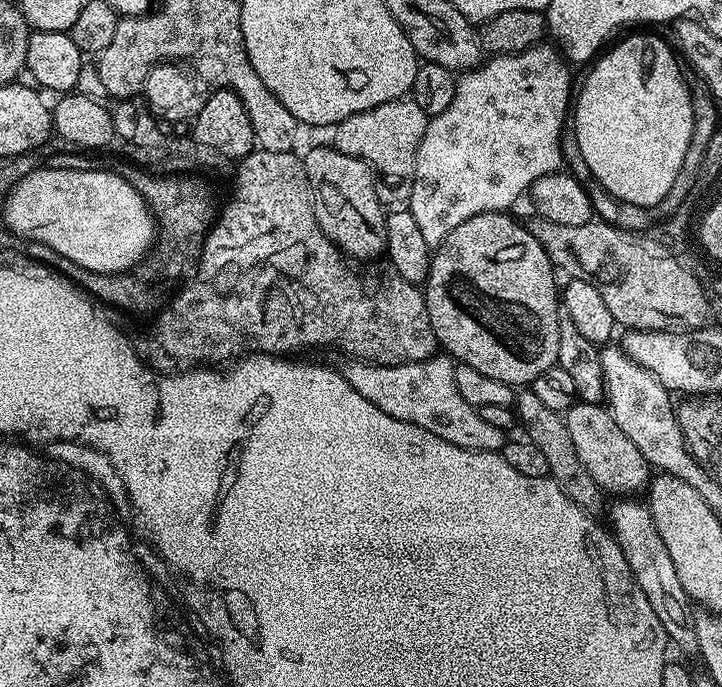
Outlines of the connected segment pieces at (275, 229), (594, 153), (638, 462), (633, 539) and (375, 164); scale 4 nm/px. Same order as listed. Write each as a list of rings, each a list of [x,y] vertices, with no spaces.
[[[257,147],[249,156],[244,157],[235,165],[236,189],[228,201],[223,201],[218,215],[212,222],[208,234],[204,238],[204,245],[200,251],[200,258],[196,261],[196,270],[190,279],[173,295],[172,299],[160,309],[158,315],[151,321],[145,336],[135,337],[134,347],[136,355],[155,372],[163,376],[178,376],[182,372],[190,372],[197,366],[220,366],[227,356],[240,358],[245,354],[288,354],[299,348],[337,348],[344,352],[345,357],[355,357],[357,360],[366,360],[373,366],[395,366],[425,360],[437,355],[438,345],[436,335],[430,326],[430,314],[426,310],[423,291],[417,285],[406,282],[397,272],[389,271],[388,276],[381,280],[367,280],[360,272],[351,268],[349,257],[337,248],[330,237],[318,226],[316,216],[312,212],[310,203],[310,189],[303,159],[295,151],[275,152]]]
[[[628,36],[621,44],[613,43],[613,48],[609,47],[587,69],[588,77],[581,88],[579,85],[570,112],[571,127],[578,134],[578,150],[582,150],[593,178],[608,192],[621,192],[625,205],[637,204],[645,210],[659,203],[665,186],[672,184],[672,176],[681,165],[685,145],[691,145],[694,139],[688,82],[685,73],[680,73],[681,61],[673,45],[664,40],[660,36]]]
[[[579,401],[568,409],[564,417],[570,438],[577,447],[578,458],[581,459],[594,482],[599,484],[605,493],[614,496],[634,496],[648,486],[652,474],[651,466],[636,445],[618,427],[607,407],[601,403]]]
[[[616,498],[611,501],[607,509],[607,523],[610,525],[612,536],[618,542],[622,550],[622,558],[626,558],[626,566],[630,566],[630,574],[634,574],[634,582],[638,582],[638,587],[642,589],[642,594],[650,598],[650,606],[654,610],[654,615],[658,617],[658,622],[662,622],[662,630],[666,630],[671,647],[681,648],[688,656],[695,657],[700,651],[698,646],[698,634],[696,633],[697,609],[694,610],[694,601],[686,594],[682,586],[682,581],[678,579],[678,570],[674,570],[674,561],[666,550],[666,542],[662,542],[662,534],[658,534],[658,526],[654,522],[652,512],[647,503],[640,498]]]
[[[411,98],[382,102],[382,106],[374,106],[374,110],[362,110],[362,114],[354,114],[340,124],[335,125],[331,143],[342,154],[350,154],[350,158],[364,160],[381,177],[389,176],[392,180],[404,180],[404,184],[377,183],[376,193],[380,195],[380,203],[385,206],[396,206],[407,201],[412,192],[411,181],[414,166],[418,158],[418,146],[422,146],[422,134],[426,134],[429,116],[422,106]]]

